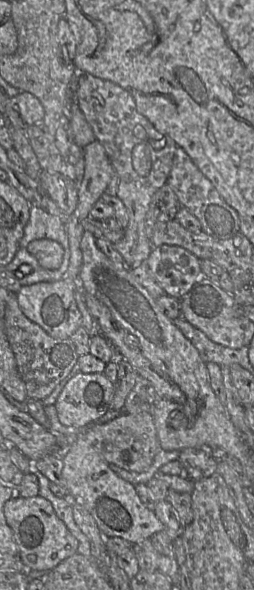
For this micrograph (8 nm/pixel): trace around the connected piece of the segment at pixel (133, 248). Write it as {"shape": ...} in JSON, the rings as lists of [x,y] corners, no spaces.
{"shape":[[[78,74],[76,103],[91,126],[96,139],[105,147],[118,178],[117,196],[124,203],[129,223],[123,238],[113,243],[126,266],[145,263],[154,245],[147,236],[145,219],[153,195],[167,183],[176,149],[179,147],[168,135],[158,131],[136,107],[131,93],[118,84],[92,74]]]}

